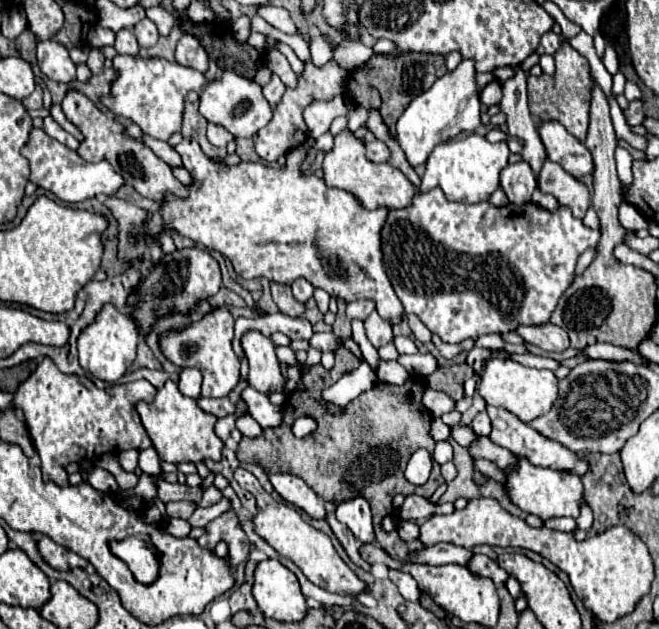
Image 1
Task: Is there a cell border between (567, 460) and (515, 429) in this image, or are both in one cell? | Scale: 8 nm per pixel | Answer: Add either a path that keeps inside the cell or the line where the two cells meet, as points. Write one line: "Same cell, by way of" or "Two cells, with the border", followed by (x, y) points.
Same cell, by way of (538, 445)

